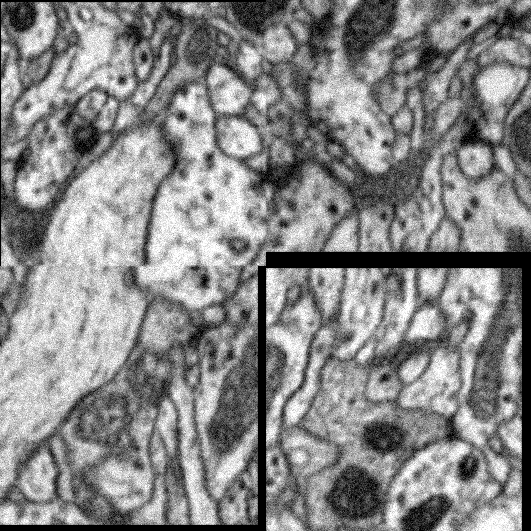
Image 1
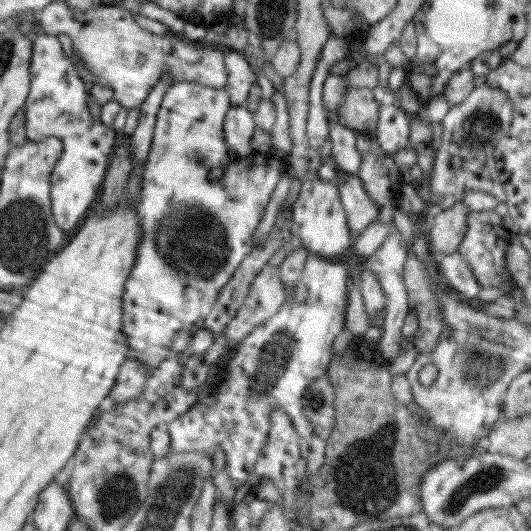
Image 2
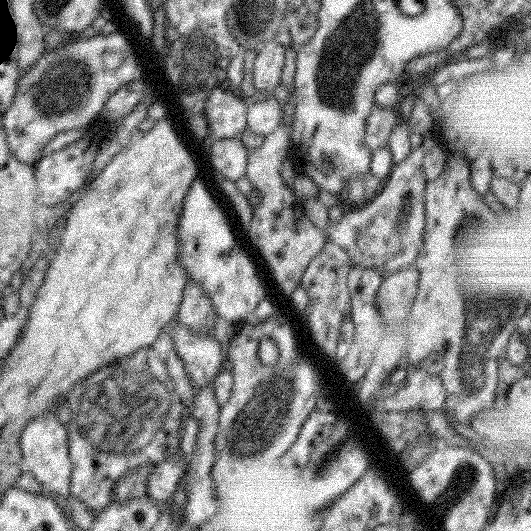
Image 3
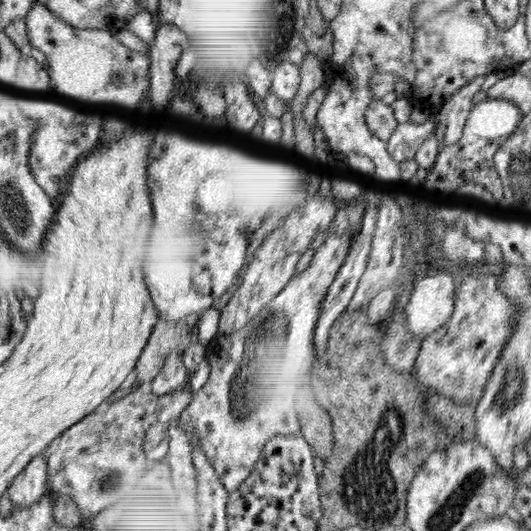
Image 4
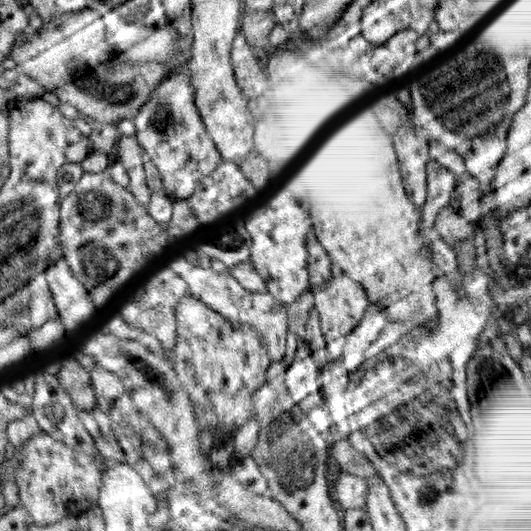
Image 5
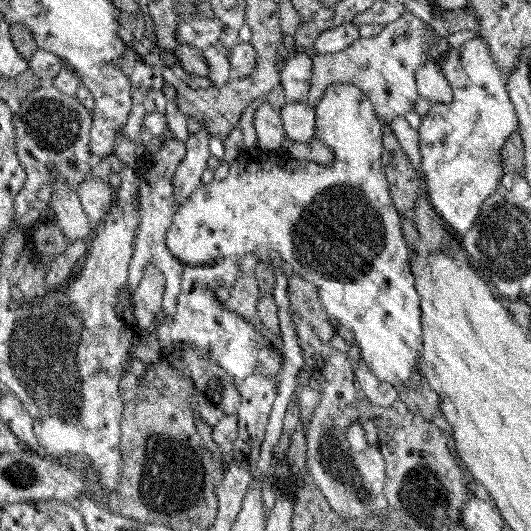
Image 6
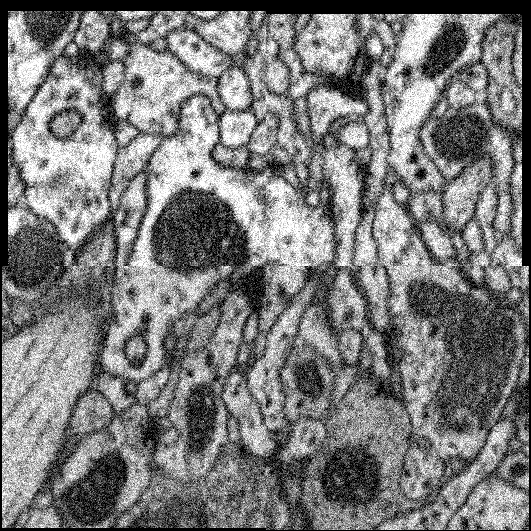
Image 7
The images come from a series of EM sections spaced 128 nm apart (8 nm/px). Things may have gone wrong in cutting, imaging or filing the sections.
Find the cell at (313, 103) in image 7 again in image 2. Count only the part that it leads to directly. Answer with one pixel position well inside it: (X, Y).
(362, 211)

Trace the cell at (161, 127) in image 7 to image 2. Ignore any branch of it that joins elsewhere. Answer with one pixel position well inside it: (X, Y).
(111, 46)

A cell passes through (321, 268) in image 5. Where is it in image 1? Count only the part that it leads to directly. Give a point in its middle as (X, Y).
(167, 323)

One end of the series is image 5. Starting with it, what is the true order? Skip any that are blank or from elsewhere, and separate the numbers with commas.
5, 3, 1, 4, 2, 6, 7

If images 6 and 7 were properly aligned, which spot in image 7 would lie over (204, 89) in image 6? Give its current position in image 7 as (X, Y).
(316, 103)

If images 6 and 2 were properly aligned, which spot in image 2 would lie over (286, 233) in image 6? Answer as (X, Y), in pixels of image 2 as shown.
(244, 233)

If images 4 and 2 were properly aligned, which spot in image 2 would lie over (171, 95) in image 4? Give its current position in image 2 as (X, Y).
(174, 66)

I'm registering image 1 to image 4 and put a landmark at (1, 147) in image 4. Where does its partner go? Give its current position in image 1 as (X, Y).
(5, 162)

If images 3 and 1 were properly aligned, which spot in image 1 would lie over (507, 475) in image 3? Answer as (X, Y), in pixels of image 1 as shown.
(508, 470)

